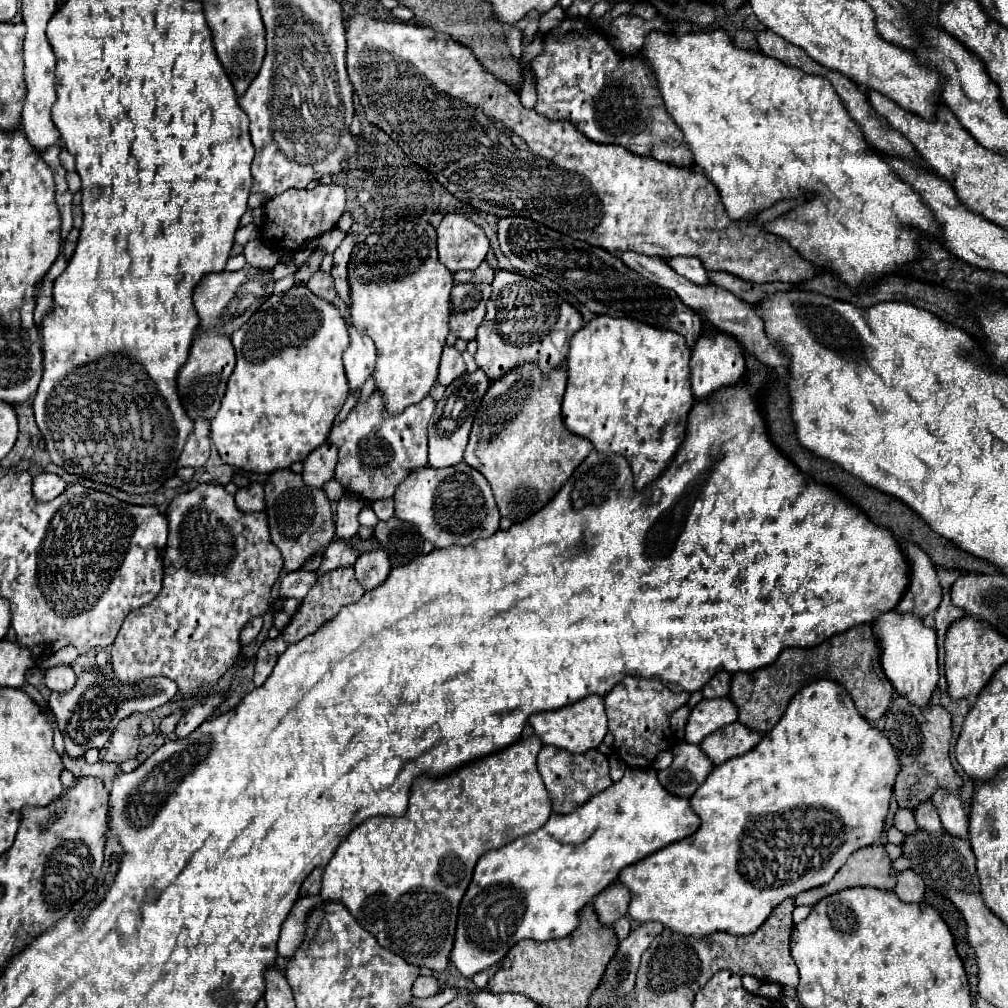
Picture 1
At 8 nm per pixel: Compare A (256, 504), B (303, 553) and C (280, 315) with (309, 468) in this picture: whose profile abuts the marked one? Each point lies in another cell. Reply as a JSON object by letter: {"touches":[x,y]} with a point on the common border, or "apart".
{"A":"apart","B":{"touches":[308,485]},"C":{"touches":[314,449]}}

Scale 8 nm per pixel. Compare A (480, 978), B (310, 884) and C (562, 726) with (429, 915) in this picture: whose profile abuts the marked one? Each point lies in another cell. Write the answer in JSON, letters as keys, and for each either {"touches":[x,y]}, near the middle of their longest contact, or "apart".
{"A":"apart","B":{"touches":[320,881]},"C":{"touches":[539,738]}}

